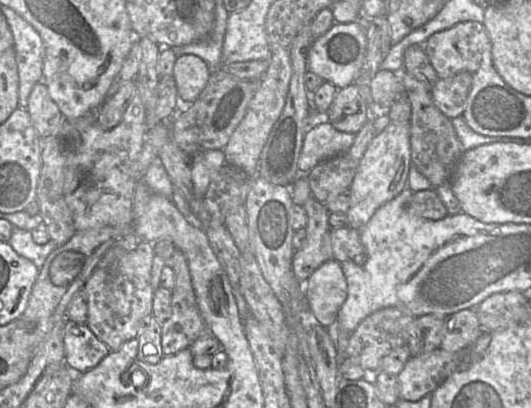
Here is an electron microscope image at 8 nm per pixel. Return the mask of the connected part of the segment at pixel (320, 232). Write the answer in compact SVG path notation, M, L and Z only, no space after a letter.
M312 196L302 206L308 216L307 239L300 249L295 250L292 268L295 277L303 285L323 263L333 260L333 250L326 203Z

